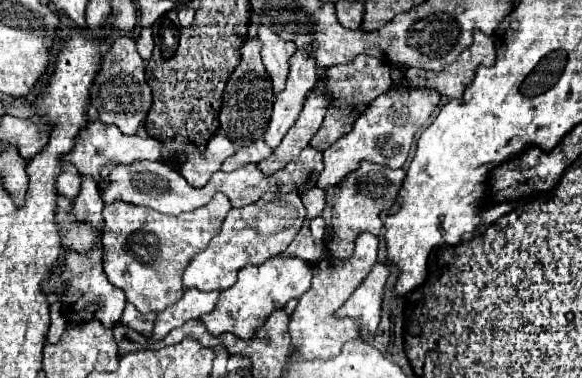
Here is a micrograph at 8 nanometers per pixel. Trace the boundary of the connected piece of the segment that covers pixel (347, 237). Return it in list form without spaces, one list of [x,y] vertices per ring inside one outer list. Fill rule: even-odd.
[[[361,162],[361,168],[349,174],[341,184],[325,190],[327,194],[327,204],[323,210],[323,220],[325,220],[325,246],[329,256],[347,260],[353,254],[355,240],[363,232],[371,232],[375,236],[381,234],[383,222],[379,220],[379,214],[393,206],[397,198],[397,184],[401,188],[405,178],[405,170],[391,170],[387,166],[371,164],[371,162]]]

